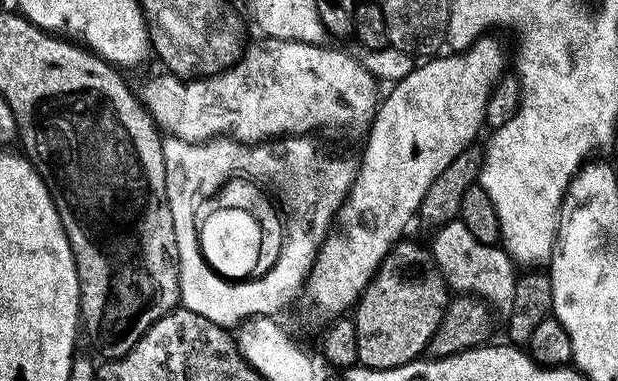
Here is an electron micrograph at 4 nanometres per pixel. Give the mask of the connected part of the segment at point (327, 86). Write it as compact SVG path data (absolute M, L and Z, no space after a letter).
M261 38L259 40L258 44L250 43L242 56L232 66L216 72L214 76L182 78L172 74L164 74L165 76L157 76L154 80L147 81L145 89L140 89L139 99L145 105L145 109L149 111L149 115L153 117L153 121L157 124L158 129L170 137L177 137L189 143L199 144L209 141L213 137L229 137L241 141L242 144L253 146L258 142L272 141L269 140L272 136L289 136L292 132L309 132L312 128L322 128L325 132L349 132L352 128L368 129L369 125L372 124L373 114L379 107L379 92L377 96L379 84L373 75L364 68L362 61L357 56L348 56L347 53L340 52L337 48L327 48L328 46L320 44L305 44L301 40L285 41L268 38Z

